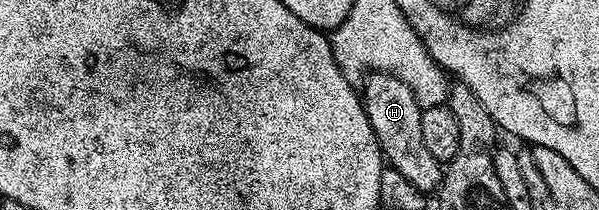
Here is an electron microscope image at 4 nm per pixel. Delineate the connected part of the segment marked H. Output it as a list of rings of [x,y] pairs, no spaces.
[[[384,71],[370,72],[363,85],[363,108],[367,111],[369,125],[373,125],[373,133],[377,137],[379,148],[383,150],[384,160],[419,191],[434,192],[443,182],[445,167],[437,161],[437,157],[433,157],[433,153],[429,153],[429,149],[425,149],[425,141],[421,137],[424,108],[420,107],[419,98],[413,89],[409,89],[409,85],[405,85],[405,81]]]

